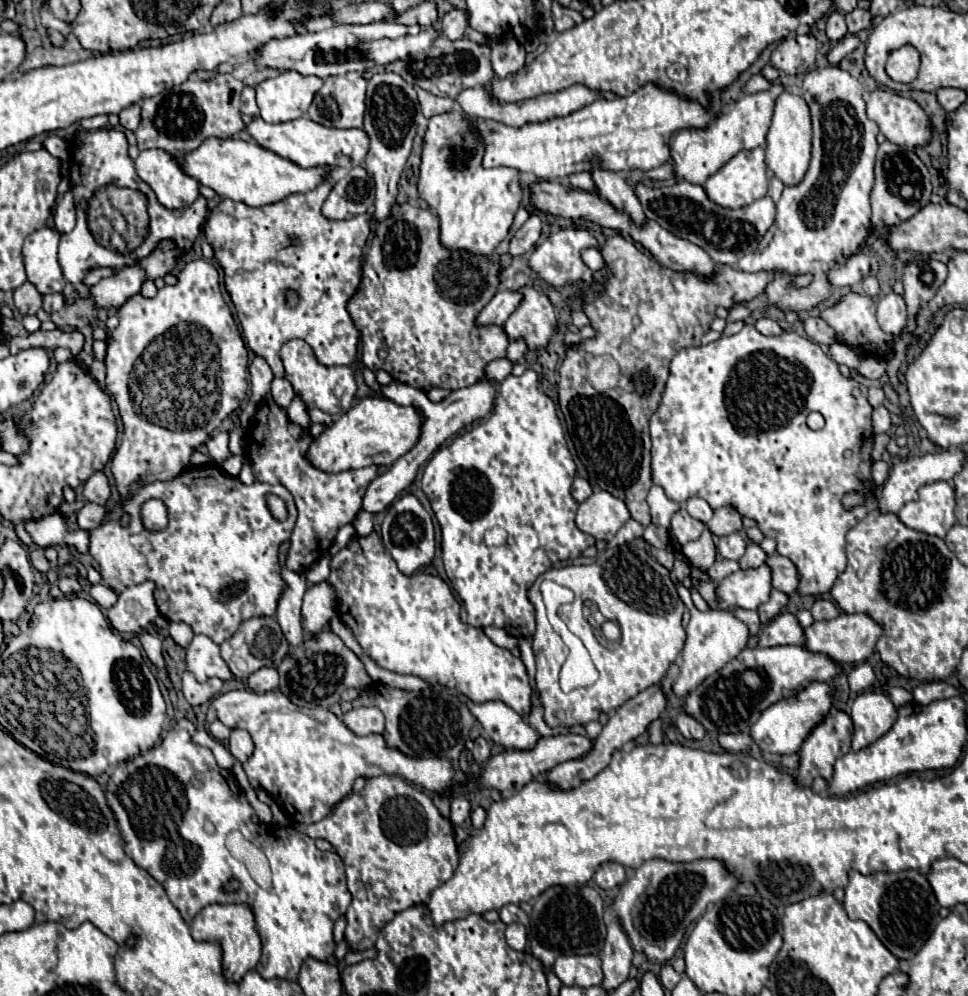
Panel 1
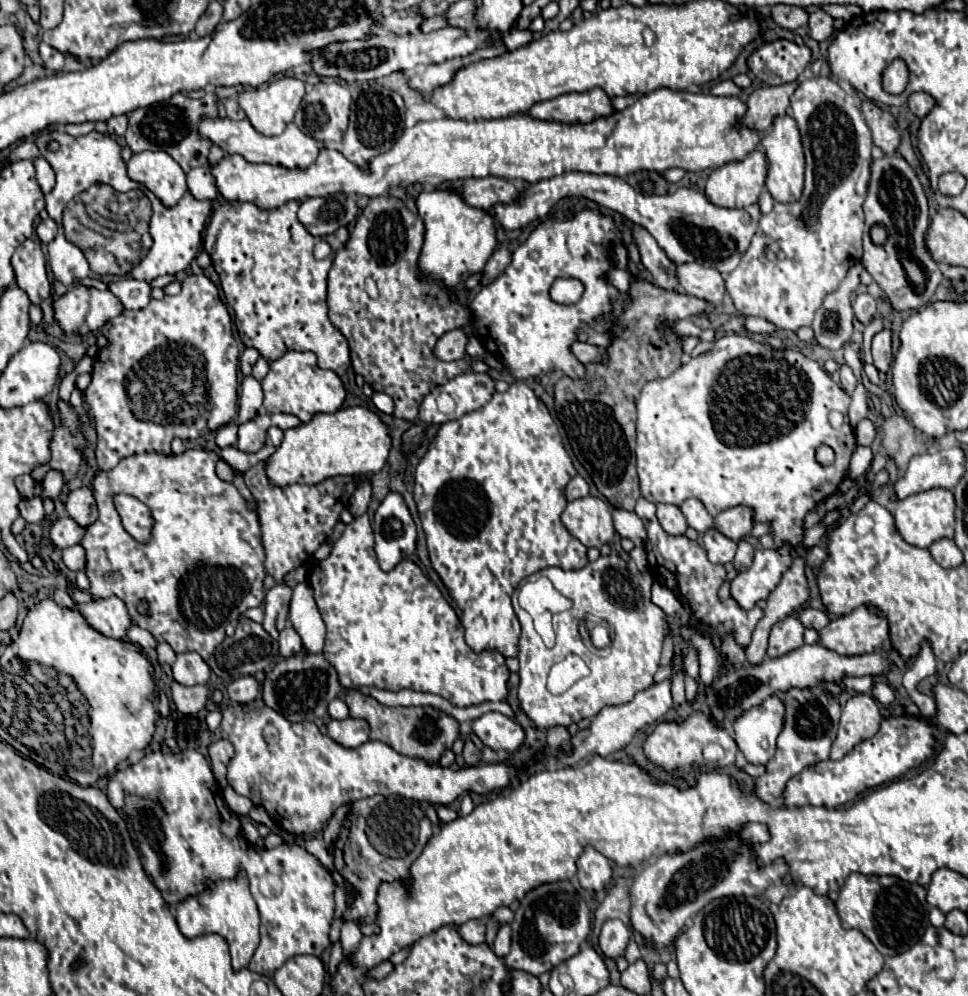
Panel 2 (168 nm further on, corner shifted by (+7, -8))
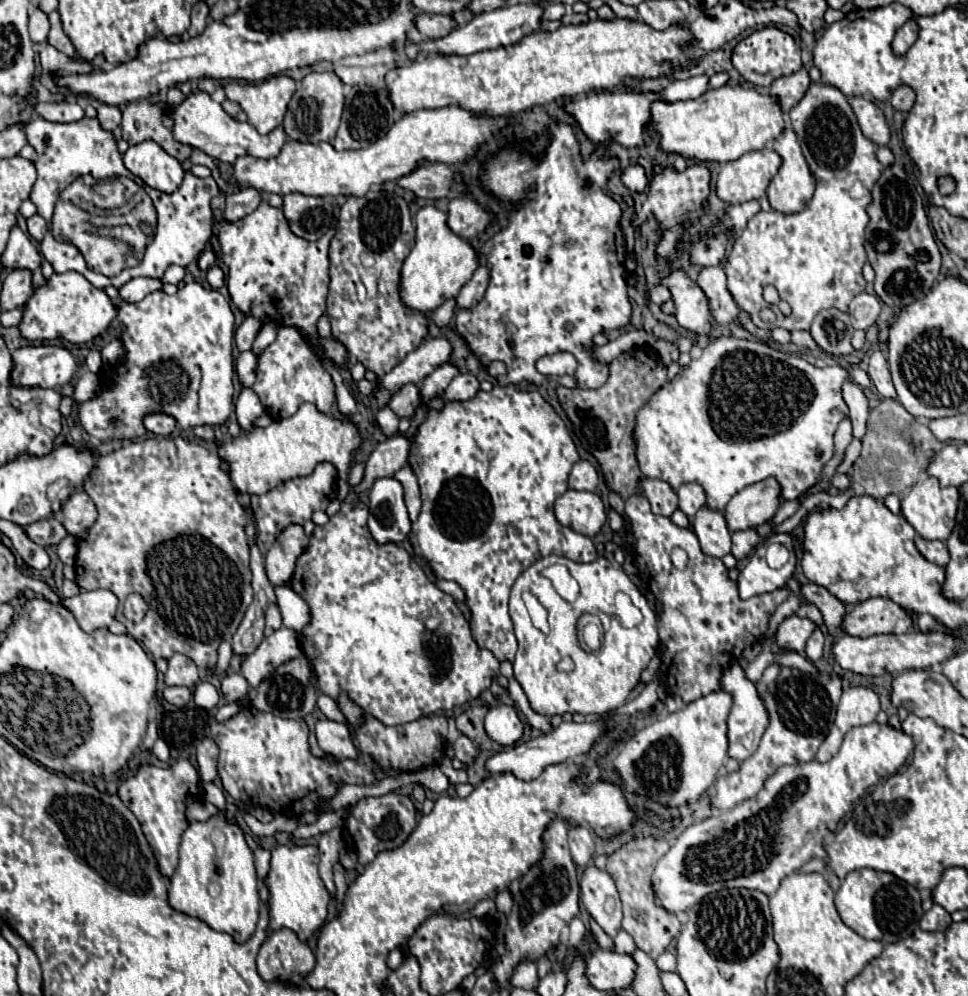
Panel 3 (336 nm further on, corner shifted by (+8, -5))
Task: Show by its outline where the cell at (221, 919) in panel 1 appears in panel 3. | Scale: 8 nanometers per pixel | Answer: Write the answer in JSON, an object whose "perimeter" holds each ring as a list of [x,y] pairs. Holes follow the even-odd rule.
{"perimeter":[[[228,807],[214,813],[208,821],[192,821],[184,831],[180,861],[170,877],[168,899],[176,911],[202,919],[208,927],[232,935],[238,943],[244,943],[254,933],[260,911],[254,853],[246,845],[244,831]],[[212,883],[218,885],[216,895],[210,895]]]}

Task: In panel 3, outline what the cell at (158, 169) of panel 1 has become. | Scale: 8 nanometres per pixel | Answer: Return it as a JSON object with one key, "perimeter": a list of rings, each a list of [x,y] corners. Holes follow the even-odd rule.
{"perimeter":[[[142,141],[140,145],[128,147],[124,153],[124,165],[146,185],[164,193],[176,191],[184,177],[184,169],[178,159],[170,157],[154,141]]]}

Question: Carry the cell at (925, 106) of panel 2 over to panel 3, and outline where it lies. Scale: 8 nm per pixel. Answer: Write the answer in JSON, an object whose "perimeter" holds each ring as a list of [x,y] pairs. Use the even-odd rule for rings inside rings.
{"perimeter":[[[900,85],[892,91],[890,95],[890,105],[896,109],[896,111],[910,111],[912,105],[916,101],[916,93],[912,93],[910,87],[906,85]]]}

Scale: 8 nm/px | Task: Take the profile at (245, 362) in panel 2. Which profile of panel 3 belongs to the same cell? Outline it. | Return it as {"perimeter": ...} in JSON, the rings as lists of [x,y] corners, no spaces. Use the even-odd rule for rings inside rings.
{"perimeter":[[[248,315],[248,317],[242,321],[242,325],[240,325],[240,327],[236,329],[236,333],[234,333],[234,341],[236,341],[238,351],[248,351],[248,349],[252,349],[252,343],[254,343],[260,327],[262,327],[262,321],[260,321],[258,317]]]}

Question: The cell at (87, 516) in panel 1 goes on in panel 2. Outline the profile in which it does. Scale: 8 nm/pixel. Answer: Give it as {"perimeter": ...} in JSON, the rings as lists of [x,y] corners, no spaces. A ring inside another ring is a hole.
{"perimeter":[[[57,518],[51,526],[51,540],[59,548],[69,548],[75,546],[83,540],[85,536],[85,526],[79,526],[73,518]]]}

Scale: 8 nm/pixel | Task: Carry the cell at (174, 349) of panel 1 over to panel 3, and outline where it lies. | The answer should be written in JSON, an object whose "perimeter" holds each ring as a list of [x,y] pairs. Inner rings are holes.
{"perimeter":[[[188,283],[176,295],[154,291],[138,303],[118,299],[114,305],[118,309],[118,321],[126,327],[122,335],[126,359],[118,367],[104,369],[100,373],[106,379],[102,391],[94,399],[80,403],[84,429],[104,443],[112,439],[134,439],[146,433],[142,417],[154,411],[172,415],[182,429],[192,429],[200,425],[198,389],[206,389],[206,395],[216,395],[222,425],[232,411],[234,393],[234,315],[228,301],[214,289]],[[140,367],[148,369],[144,371],[146,377],[140,375]]]}

